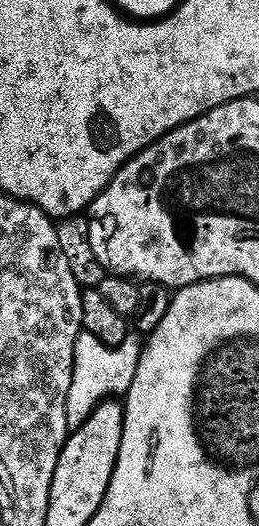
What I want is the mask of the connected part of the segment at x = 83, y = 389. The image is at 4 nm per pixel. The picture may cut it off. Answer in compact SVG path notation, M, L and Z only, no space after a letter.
M86 332L79 335L75 349L73 388L69 388L69 404L67 405L68 431L72 432L81 428L89 420L90 414L104 400L126 395L137 376L143 347L144 343L141 341L140 335L135 332L128 333L125 344L120 346L101 344L101 340L97 340L97 336L89 336Z

